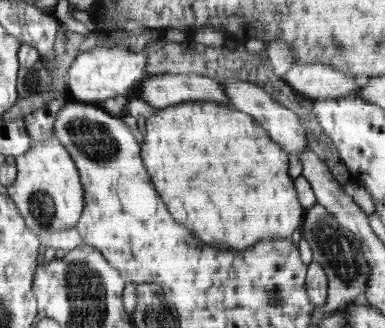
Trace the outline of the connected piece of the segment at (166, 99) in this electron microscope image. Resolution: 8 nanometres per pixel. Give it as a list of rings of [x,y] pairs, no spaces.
[[[196,73],[146,76],[139,83],[139,91],[140,99],[157,109],[202,100],[214,100],[231,106],[222,83]]]

